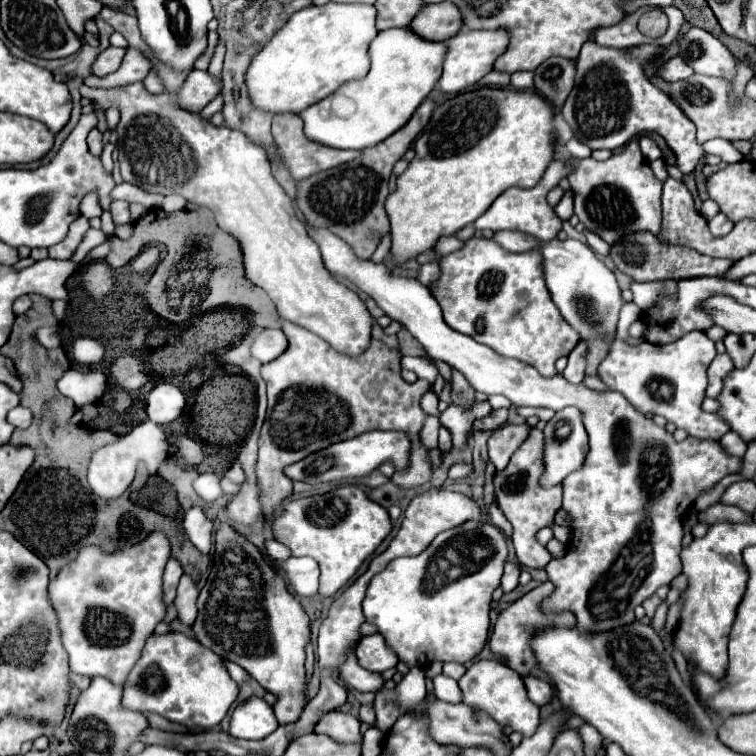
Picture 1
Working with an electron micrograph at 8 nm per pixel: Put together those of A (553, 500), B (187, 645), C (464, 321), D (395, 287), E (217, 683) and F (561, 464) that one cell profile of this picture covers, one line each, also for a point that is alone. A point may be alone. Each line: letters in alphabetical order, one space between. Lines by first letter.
A
B E
C
D
F

